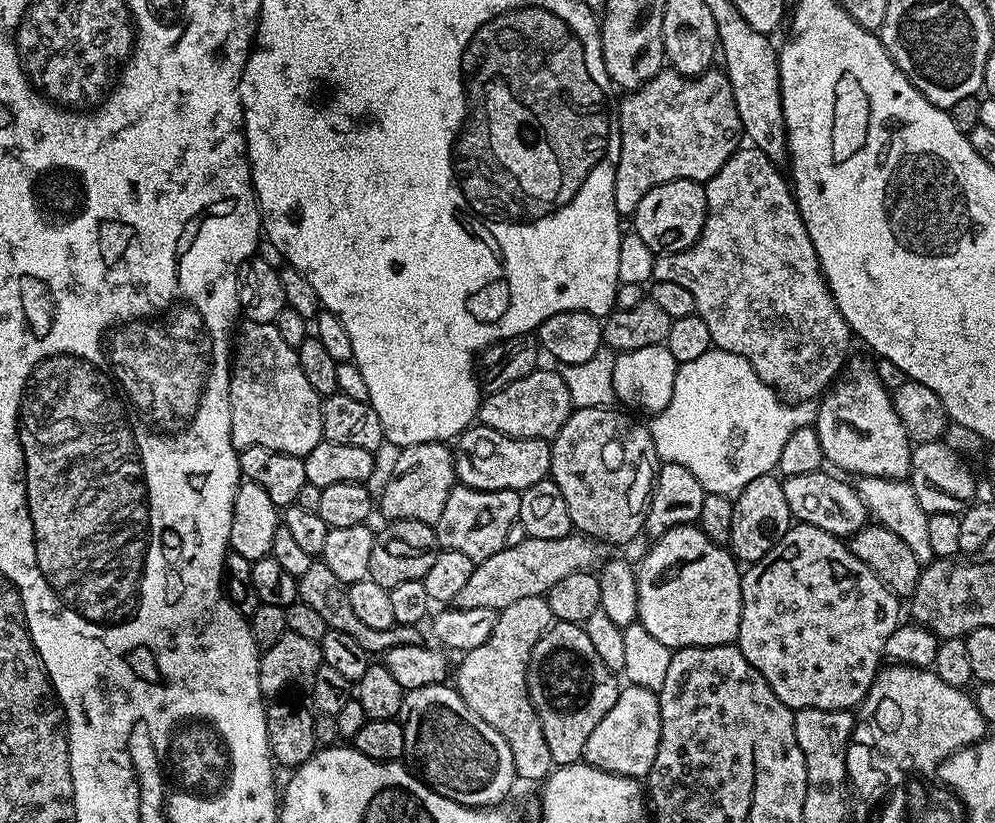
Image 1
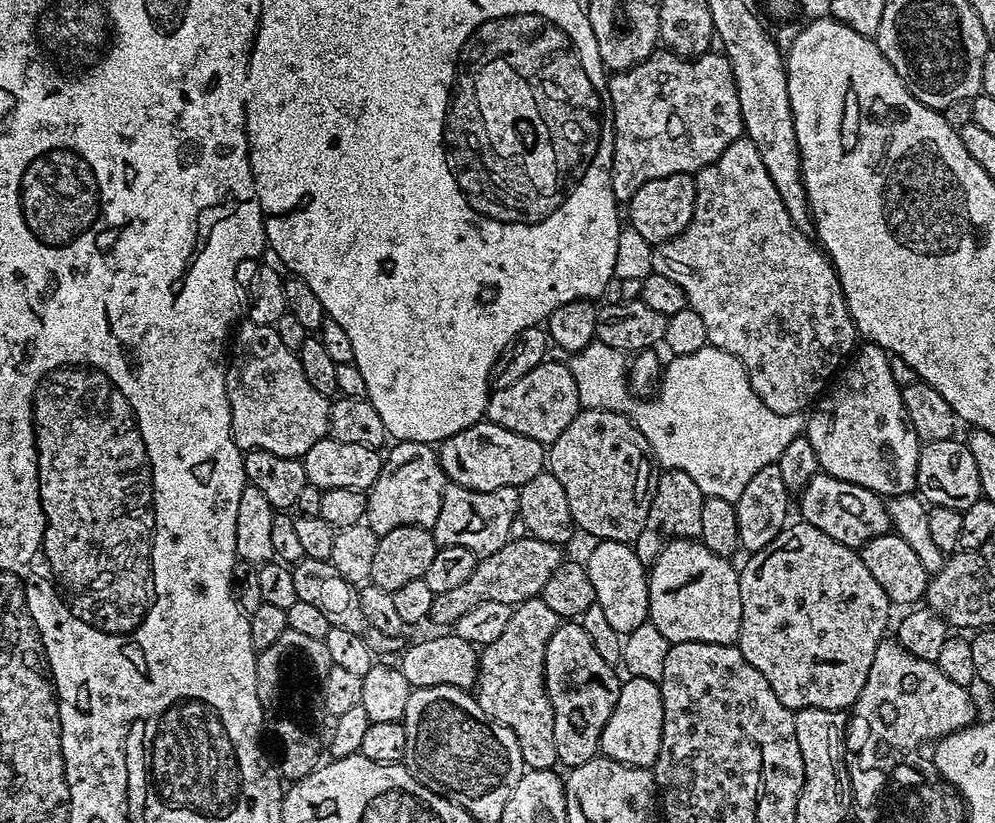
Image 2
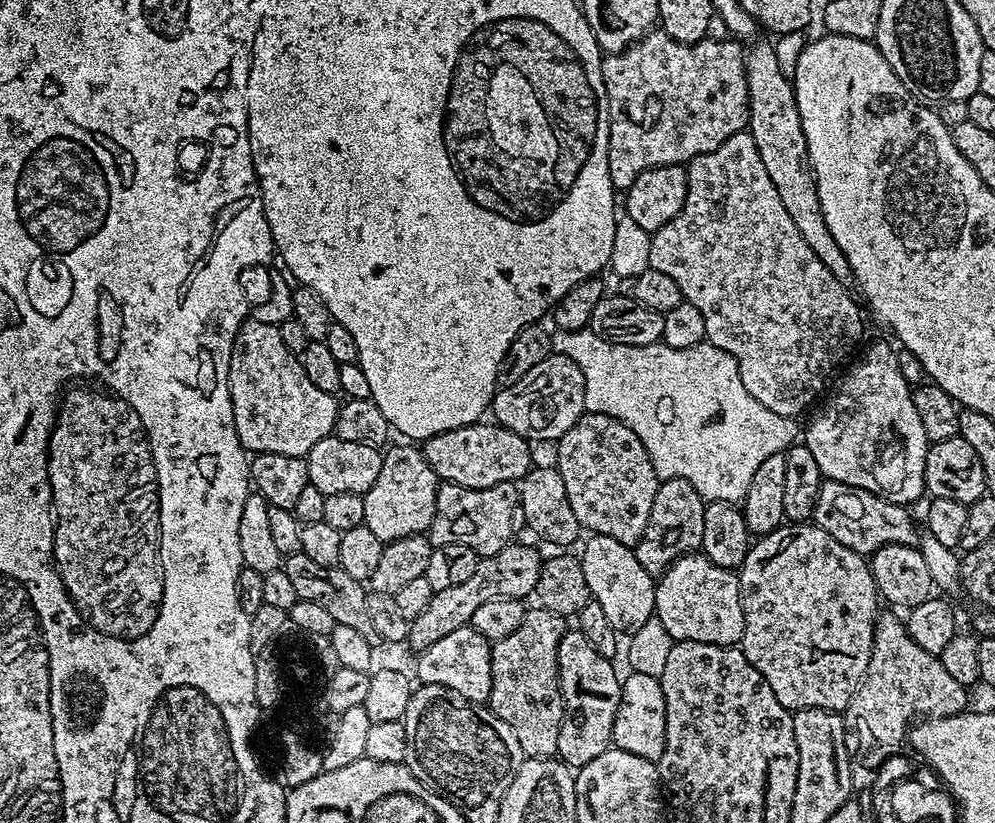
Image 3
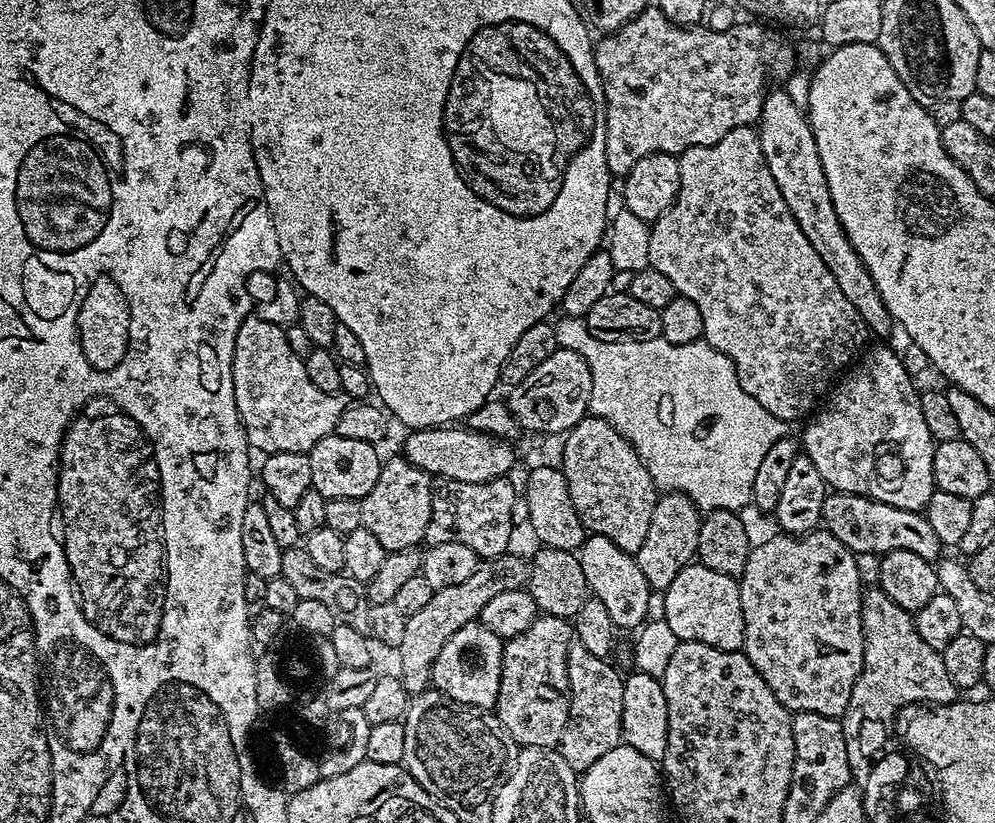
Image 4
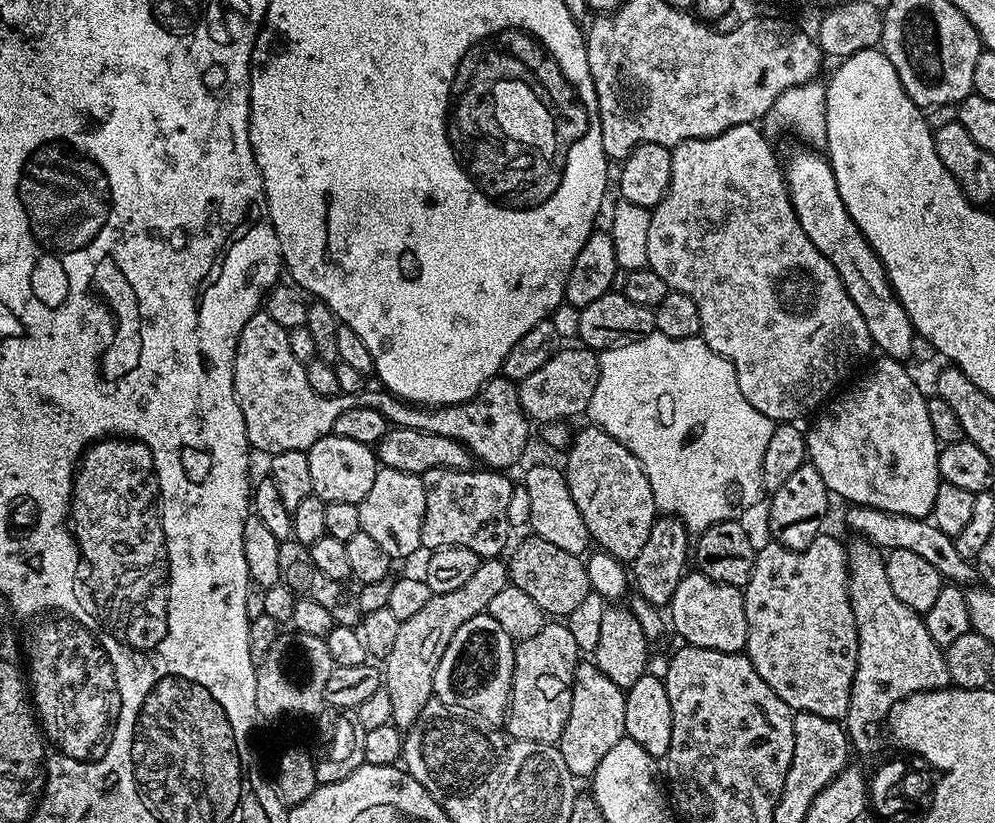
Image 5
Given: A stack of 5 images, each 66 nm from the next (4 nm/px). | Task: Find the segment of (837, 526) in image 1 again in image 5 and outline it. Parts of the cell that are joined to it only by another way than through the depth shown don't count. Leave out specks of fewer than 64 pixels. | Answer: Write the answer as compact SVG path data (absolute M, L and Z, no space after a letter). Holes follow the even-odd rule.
M851 505L846 514L846 522L849 528L856 532L861 539L876 545L882 550L904 549L919 554L930 566L938 570L940 576L949 583L967 587L979 581L979 572L975 565L962 558L957 550L955 539L938 530L936 524L923 517L906 515L894 515L892 513L878 511L876 508Z

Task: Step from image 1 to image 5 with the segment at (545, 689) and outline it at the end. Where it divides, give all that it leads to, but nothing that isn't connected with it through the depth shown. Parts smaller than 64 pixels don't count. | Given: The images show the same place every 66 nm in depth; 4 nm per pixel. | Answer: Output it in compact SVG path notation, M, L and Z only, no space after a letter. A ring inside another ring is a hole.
M581 662L576 665L576 677L572 683L572 701L570 702L570 718L566 718L566 726L562 730L558 741L558 747L562 758L566 758L566 766L573 774L573 777L590 778L598 770L598 762L606 758L606 754L618 742L626 736L626 702L624 697L625 689L619 688L602 670L598 670L595 663Z

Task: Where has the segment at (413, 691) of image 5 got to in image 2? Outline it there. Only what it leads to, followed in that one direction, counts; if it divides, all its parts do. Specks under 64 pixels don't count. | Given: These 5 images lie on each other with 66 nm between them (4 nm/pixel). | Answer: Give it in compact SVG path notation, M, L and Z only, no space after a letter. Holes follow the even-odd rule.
M527 534L509 539L508 543L502 546L502 550L483 557L477 563L474 574L470 574L470 578L466 578L462 586L436 593L431 623L454 626L458 618L462 618L462 614L474 610L474 606L482 606L482 602L502 602L515 606L537 599L543 593L546 582L550 582L550 574L554 574L554 570L558 570L562 562L560 552L557 545L535 540Z

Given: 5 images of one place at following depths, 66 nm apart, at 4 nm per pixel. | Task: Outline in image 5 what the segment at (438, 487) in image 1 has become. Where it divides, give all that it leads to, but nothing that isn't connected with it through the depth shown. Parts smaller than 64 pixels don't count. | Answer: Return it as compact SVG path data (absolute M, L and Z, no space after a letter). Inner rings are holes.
M381 467L374 478L374 486L362 498L360 506L360 530L370 534L382 550L400 562L403 556L412 556L421 551L422 526L426 514L426 490L423 475Z

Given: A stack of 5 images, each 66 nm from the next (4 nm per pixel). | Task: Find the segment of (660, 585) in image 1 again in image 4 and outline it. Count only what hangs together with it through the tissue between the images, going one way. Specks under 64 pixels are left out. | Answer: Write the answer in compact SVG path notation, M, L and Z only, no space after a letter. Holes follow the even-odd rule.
M693 562L680 571L678 578L662 594L662 618L679 640L693 640L718 650L738 652L744 647L744 619L737 577L718 574L705 564Z

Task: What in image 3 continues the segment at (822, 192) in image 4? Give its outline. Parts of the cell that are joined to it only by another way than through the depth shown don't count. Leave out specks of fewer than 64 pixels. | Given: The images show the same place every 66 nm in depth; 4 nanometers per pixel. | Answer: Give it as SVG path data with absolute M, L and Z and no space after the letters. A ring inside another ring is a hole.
M756 44L747 49L744 57L744 71L748 74L748 126L758 154L762 154L762 166L770 174L770 182L782 198L782 206L794 218L798 234L806 238L810 250L822 258L822 262L834 274L834 278L848 282L852 280L852 271L846 262L846 254L834 242L834 234L826 226L820 209L816 175L812 173L812 163L808 160L806 134L802 130L802 118L798 114L798 102L793 81L780 69L780 60L768 44Z

